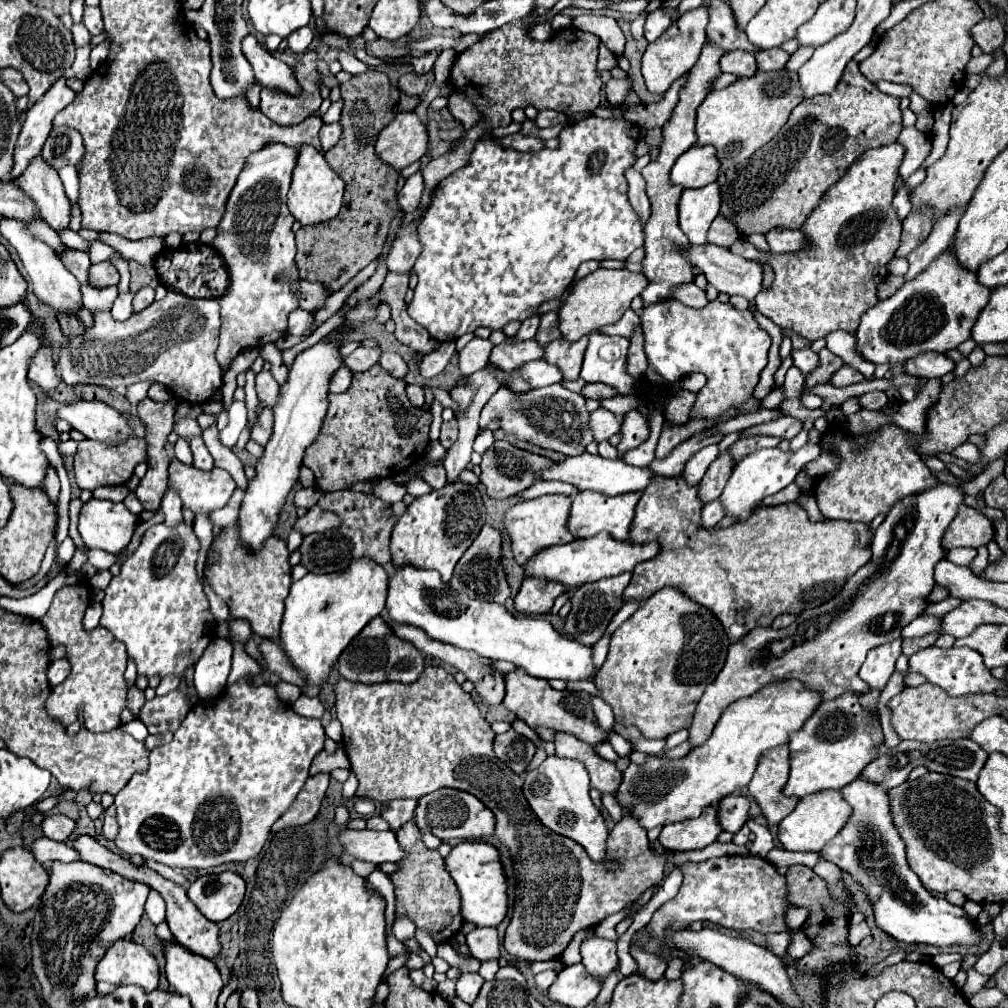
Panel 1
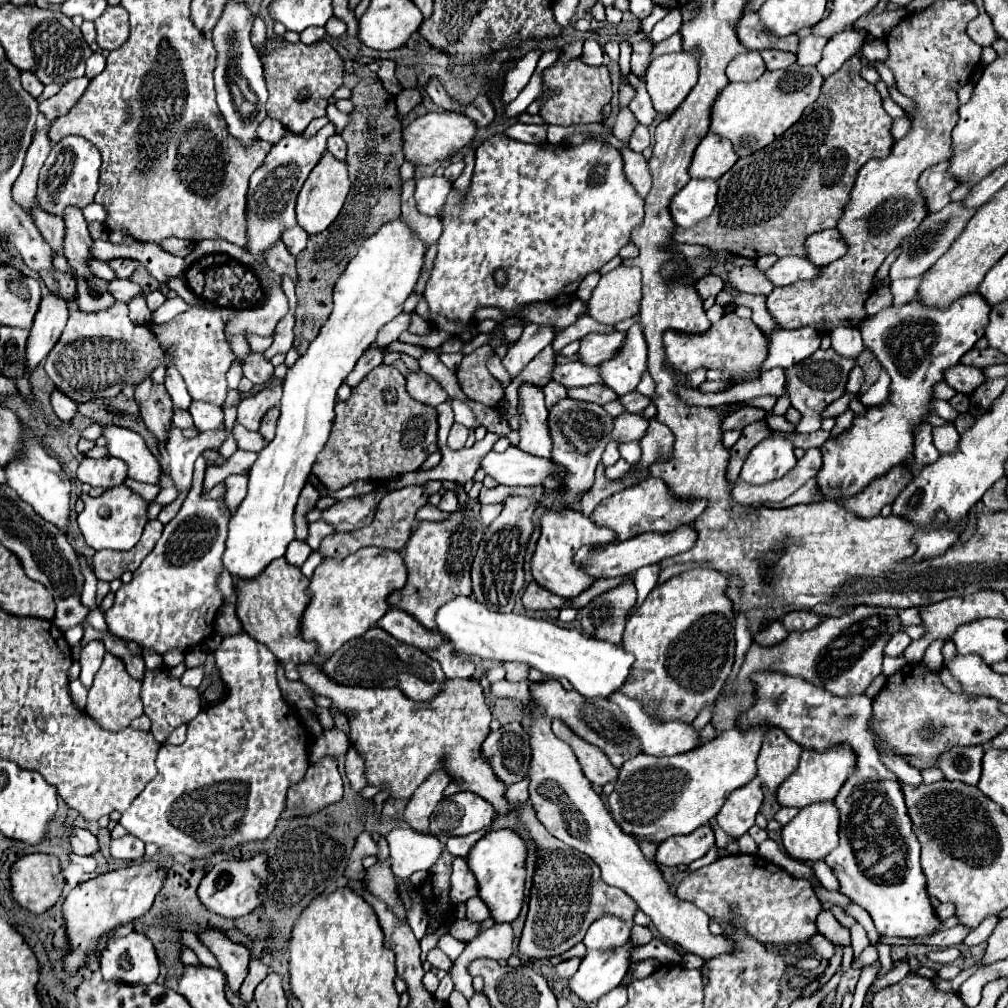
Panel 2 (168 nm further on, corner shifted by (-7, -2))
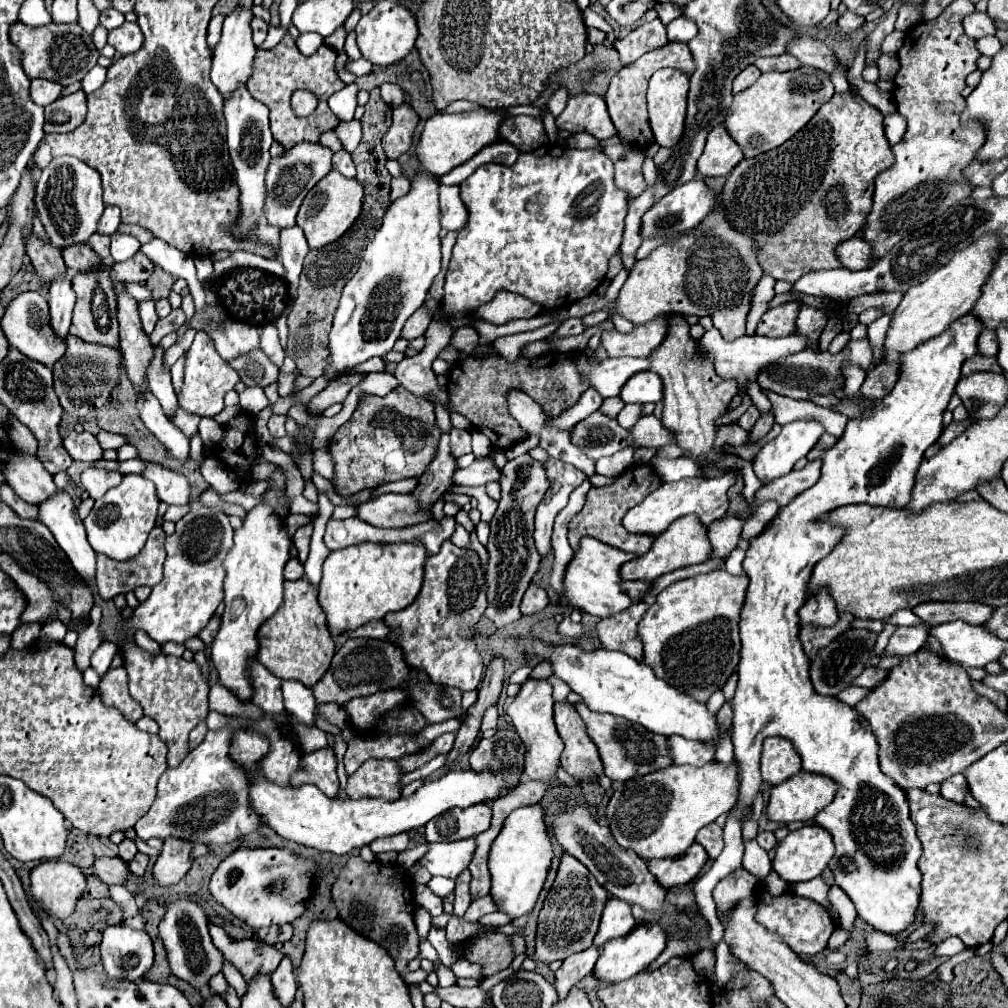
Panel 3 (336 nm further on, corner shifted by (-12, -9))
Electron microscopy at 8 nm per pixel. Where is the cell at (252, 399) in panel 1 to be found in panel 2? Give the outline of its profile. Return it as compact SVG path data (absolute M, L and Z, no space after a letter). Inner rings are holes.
M235 338L233 340L233 344L231 344L233 348L233 352L235 352L235 356L239 358L239 360L245 360L249 354L251 354L251 348L249 348L249 344L247 344L247 340L243 340L243 338Z

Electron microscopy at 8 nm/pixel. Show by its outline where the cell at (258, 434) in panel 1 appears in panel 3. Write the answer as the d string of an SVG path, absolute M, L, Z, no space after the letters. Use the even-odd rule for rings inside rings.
M272 415L268 419L268 429L270 429L272 437L284 437L286 435L284 423L286 423L286 415Z

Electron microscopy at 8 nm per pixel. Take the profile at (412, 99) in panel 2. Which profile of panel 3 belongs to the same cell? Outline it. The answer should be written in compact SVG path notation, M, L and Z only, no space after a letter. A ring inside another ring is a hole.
M406 103L396 107L392 111L392 125L382 138L382 147L388 159L398 159L404 155L412 145L412 138L416 125L418 125L418 115L414 109L410 109Z

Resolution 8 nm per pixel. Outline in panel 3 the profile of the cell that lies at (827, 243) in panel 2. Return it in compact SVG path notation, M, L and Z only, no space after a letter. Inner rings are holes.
M852 237L838 245L838 257L848 269L868 269L872 263L872 247L862 237Z

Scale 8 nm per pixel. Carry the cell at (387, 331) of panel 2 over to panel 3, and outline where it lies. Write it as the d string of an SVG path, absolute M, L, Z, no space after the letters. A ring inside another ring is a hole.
M420 307L404 325L404 331L402 331L402 337L404 339L416 339L420 335L426 333L428 325L432 321L432 313L428 307Z

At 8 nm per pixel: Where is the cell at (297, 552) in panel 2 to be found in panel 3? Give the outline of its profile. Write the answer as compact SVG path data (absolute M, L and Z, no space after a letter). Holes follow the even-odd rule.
M290 559L284 567L284 579L294 581L294 579L302 579L302 575L304 575L304 565L298 559Z

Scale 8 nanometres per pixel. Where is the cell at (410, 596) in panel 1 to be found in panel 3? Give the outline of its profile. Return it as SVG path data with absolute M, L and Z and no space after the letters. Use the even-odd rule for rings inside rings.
M522 639L520 645L546 655L546 659L550 659L554 665L554 675L568 683L570 689L578 693L592 711L624 717L658 735L680 735L684 739L702 741L714 749L718 749L720 739L726 733L726 729L718 727L716 715L708 713L706 703L692 699L688 693L680 693L664 679L658 679L646 663L638 663L626 653L608 651L604 647L584 653L574 645L558 645L550 649L540 639Z

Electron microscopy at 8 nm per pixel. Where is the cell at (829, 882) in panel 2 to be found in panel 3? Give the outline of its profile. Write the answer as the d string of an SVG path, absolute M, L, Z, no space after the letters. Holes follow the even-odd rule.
M838 885L830 887L828 899L836 907L836 911L840 913L840 927L852 932L854 919L856 919L856 909L854 909L852 901L846 897L846 893L842 889L838 889Z

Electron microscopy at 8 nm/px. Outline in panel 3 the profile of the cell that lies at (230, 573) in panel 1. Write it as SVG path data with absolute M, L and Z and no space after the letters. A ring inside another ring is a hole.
M304 579L284 581L284 605L258 631L258 661L280 679L294 679L314 687L326 673L334 655L334 641L326 627L324 611L318 603L318 591Z

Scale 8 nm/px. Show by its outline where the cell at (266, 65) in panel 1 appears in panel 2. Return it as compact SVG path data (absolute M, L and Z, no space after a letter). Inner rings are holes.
M257 16L255 18L255 26L253 26L253 32L251 32L251 42L255 48L263 48L265 42L267 42L267 36L265 36L265 22Z

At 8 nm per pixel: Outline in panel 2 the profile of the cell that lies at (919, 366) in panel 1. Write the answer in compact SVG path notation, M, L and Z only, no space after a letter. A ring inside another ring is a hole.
M957 364L953 368L947 368L947 374L943 374L943 380L957 392L971 394L979 384L985 382L985 376L983 376L983 370L979 368Z

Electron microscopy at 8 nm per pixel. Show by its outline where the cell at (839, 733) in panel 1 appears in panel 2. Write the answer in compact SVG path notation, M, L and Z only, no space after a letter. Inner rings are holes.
M831 746L831 750L807 750L801 752L801 762L797 770L779 786L777 800L781 806L795 806L803 808L807 804L833 800L835 794L841 790L843 782L851 776L851 770L855 770L855 754L853 750L847 750L847 746Z

